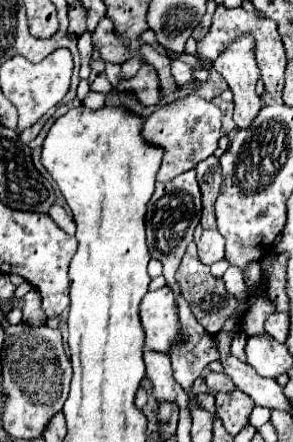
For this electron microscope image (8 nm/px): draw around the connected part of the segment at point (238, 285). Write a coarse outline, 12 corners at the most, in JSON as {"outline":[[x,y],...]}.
{"outline":[[239,267],[225,271],[225,287],[237,299],[249,297]]}

